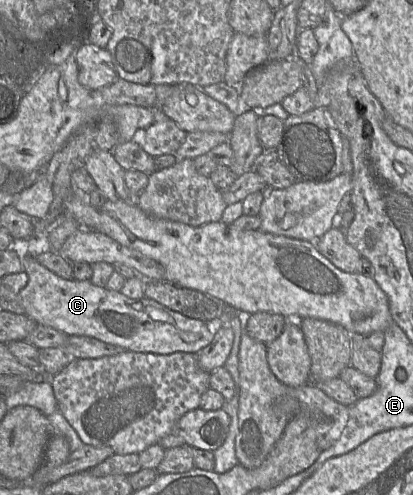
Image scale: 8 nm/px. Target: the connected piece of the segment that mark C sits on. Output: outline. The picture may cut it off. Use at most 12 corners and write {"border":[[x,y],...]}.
{"border":[[23,247],[24,314],[135,352],[196,354],[217,331],[146,297],[63,279]]}

